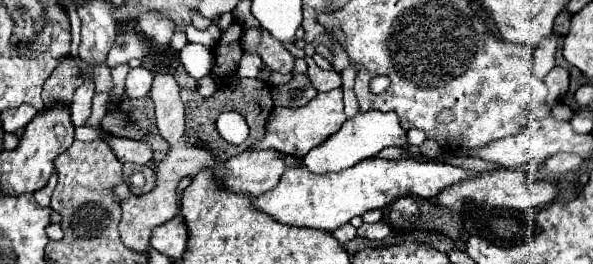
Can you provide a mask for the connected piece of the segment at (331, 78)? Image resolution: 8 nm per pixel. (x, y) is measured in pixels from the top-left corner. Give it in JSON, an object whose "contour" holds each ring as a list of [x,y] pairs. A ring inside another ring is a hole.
{"contour":[[[305,57],[305,61],[307,61],[307,65],[309,65],[307,77],[311,79],[311,83],[313,83],[313,87],[315,87],[317,91],[331,91],[331,89],[341,87],[343,79],[341,79],[341,75],[339,75],[337,71],[323,71],[321,67],[315,65],[315,61],[313,61],[311,57]]]}

